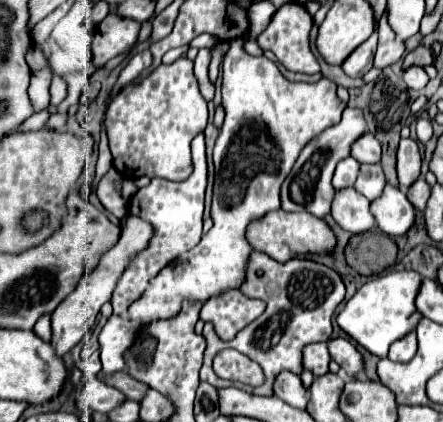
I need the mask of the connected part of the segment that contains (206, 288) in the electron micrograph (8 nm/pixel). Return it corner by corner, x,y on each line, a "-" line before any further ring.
244,38
230,40
230,48
222,62
222,78
226,118
214,146
214,226
202,236
196,248
162,268
154,282
150,282
146,294
132,302
126,314
108,318
98,338
102,374
126,370
126,358
122,358
122,354
126,354
134,344
134,338
138,338
138,326
142,326
142,322
174,318
184,302
204,304
228,290
240,290
250,254
254,252
250,242
246,242
248,224
262,218
266,212
280,208
280,186
290,174
298,154
328,126
338,124
340,114
346,108
336,96
336,84
332,80
322,78
316,84
290,82
266,56
250,56
244,50

